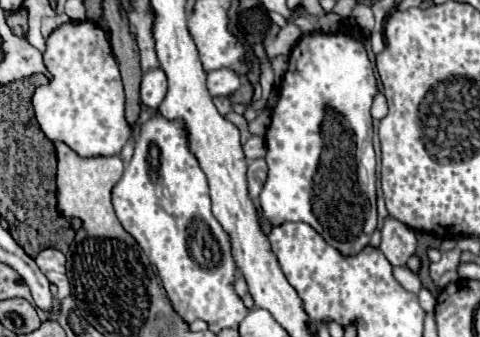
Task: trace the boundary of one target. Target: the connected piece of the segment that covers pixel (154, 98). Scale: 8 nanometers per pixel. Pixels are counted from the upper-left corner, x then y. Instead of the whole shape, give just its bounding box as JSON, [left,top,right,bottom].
[140,69,166,109]

